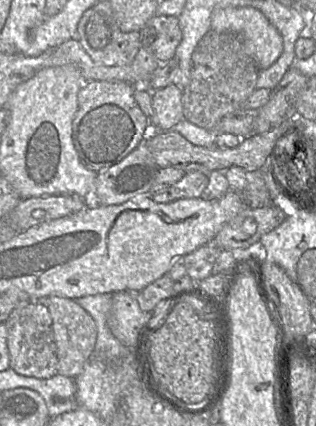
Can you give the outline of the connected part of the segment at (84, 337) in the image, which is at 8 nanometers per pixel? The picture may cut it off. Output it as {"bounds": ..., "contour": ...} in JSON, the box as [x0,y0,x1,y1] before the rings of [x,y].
{"bounds":[39,296,97,379],"contour":[[[50,296],[39,300],[46,305],[53,321],[54,338],[57,346],[57,374],[75,379],[83,371],[85,363],[95,347],[97,326],[94,319],[74,299]]]}

